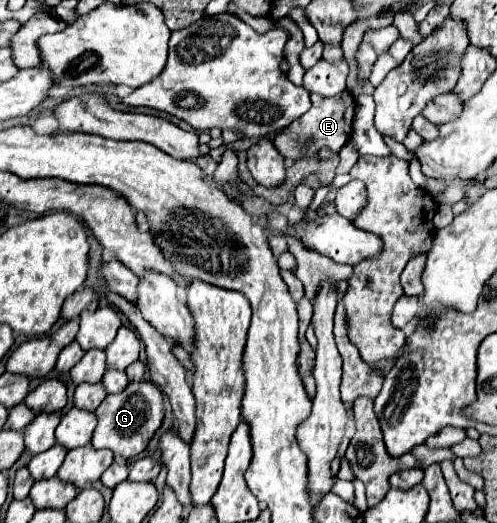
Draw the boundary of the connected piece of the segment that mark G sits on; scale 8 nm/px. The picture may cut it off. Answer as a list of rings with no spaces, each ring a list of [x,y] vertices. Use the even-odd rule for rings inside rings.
[[[151,381],[129,383],[121,393],[107,395],[103,403],[97,407],[95,415],[97,415],[97,427],[95,427],[91,445],[95,449],[111,449],[115,457],[121,457],[121,459],[137,457],[147,447],[149,439],[161,425],[161,419],[163,419],[161,391]]]

